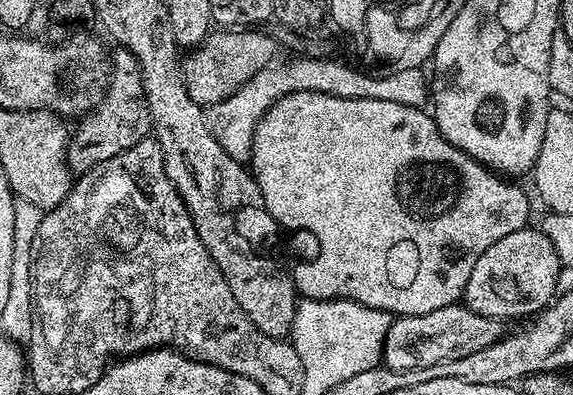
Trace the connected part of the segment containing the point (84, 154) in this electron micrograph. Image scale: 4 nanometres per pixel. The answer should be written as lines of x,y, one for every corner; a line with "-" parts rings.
122,49
117,52
116,63
120,67
121,76
118,77
118,84
111,88
107,98
107,104
101,104
99,108
81,116
78,129
73,132
78,143
72,138
68,143
69,153
75,154
76,158
71,163
75,172
89,172
97,163
108,161
136,145
140,140
151,134
150,110
146,104
146,94
142,84
142,74
138,68
136,57
131,51

